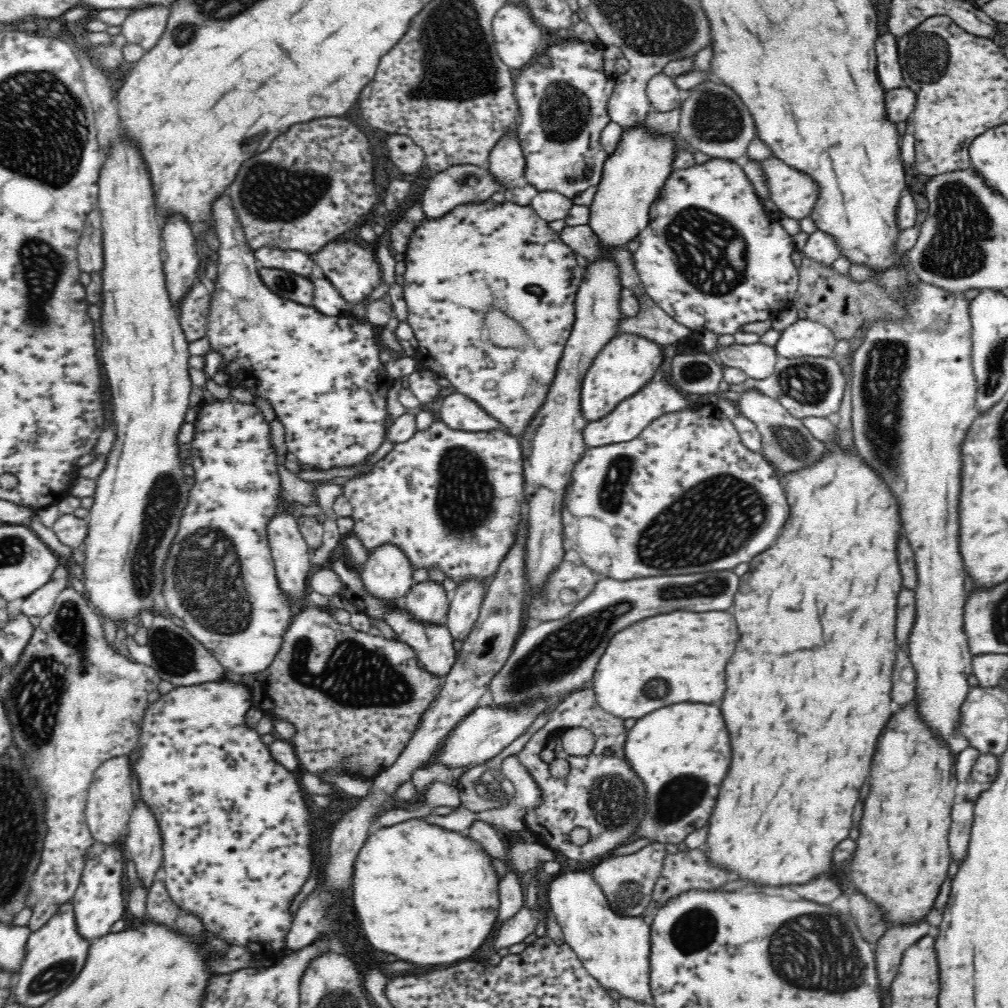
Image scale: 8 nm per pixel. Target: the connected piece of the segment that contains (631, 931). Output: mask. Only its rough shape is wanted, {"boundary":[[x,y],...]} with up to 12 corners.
{"boundary":[[558,874],[550,914],[605,988],[653,1005],[650,921],[593,874]]}

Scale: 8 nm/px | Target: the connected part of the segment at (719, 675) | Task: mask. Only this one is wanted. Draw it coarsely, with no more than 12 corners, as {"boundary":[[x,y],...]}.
{"boundary":[[728,612],[618,632],[593,676],[623,719],[718,702],[738,642]]}

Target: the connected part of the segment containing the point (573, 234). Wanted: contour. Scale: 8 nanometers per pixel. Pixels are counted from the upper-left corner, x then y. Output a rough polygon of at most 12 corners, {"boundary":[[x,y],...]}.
{"boundary":[[567,224],[560,238],[575,254],[596,261],[600,241],[588,225]]}

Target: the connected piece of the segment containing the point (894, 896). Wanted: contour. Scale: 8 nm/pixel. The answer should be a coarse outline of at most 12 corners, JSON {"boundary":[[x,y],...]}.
{"boundary":[[915,698],[880,734],[850,880],[918,922],[951,864],[958,755]]}

